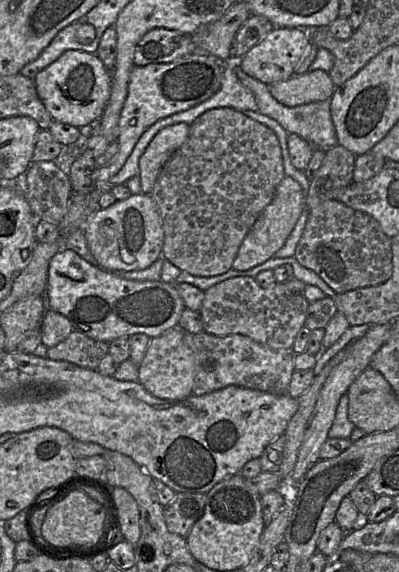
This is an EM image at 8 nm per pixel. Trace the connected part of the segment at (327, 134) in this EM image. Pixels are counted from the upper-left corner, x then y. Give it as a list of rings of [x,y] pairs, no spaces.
[[[236,63],[233,64],[233,69],[240,82],[254,94],[258,105],[258,112],[276,120],[289,134],[299,135],[311,143],[315,149],[328,150],[338,145],[336,129],[331,118],[331,98],[305,105],[287,107],[279,103],[271,95],[269,85],[247,75]]]

